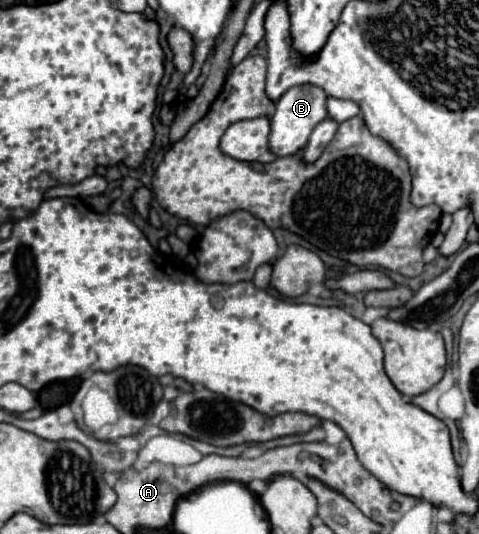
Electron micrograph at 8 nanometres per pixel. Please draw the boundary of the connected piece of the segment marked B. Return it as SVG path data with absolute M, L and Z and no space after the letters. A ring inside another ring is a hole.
M308 84L290 88L276 102L276 110L274 110L272 118L270 118L268 148L278 158L294 156L296 152L300 152L306 146L306 142L308 142L314 126L320 124L326 116L328 116L328 112L326 112L326 94L324 94L324 90L320 90L318 86L308 86Z

